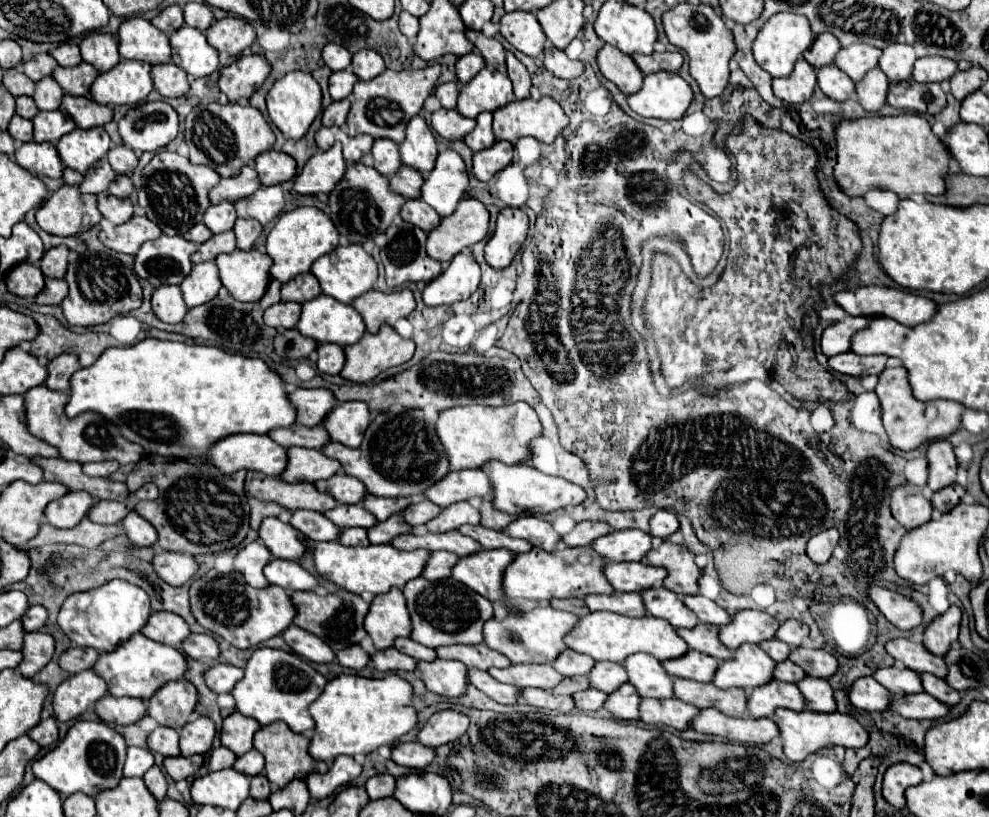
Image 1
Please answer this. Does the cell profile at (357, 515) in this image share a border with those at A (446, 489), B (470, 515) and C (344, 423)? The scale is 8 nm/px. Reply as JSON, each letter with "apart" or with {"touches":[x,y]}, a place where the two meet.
{"A":"apart","B":"apart","C":"apart"}

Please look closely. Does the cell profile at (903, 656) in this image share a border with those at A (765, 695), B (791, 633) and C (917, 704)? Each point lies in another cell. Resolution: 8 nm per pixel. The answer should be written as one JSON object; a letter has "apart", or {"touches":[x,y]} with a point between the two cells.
{"A":"apart","B":"apart","C":"apart"}

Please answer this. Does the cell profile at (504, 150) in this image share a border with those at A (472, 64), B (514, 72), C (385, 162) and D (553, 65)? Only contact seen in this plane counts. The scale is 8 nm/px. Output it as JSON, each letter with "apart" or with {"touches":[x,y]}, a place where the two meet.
{"A":"apart","B":"apart","C":"apart","D":"apart"}

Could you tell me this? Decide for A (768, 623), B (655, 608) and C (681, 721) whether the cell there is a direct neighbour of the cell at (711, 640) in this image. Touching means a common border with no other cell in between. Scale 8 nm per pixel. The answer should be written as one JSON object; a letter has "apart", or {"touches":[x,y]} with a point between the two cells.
{"A":{"touches":[722,641]},"B":{"touches":[689,628]},"C":"apart"}

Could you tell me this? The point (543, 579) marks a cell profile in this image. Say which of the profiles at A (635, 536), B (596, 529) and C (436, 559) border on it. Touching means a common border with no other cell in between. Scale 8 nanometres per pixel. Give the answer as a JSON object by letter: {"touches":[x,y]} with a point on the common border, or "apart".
{"A":{"touches":[598,553]},"B":{"touches":[576,546]},"C":"apart"}

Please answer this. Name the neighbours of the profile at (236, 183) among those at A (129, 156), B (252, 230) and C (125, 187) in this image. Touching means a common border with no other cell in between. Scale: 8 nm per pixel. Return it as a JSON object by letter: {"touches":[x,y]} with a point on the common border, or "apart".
{"A":"apart","B":"apart","C":"apart"}

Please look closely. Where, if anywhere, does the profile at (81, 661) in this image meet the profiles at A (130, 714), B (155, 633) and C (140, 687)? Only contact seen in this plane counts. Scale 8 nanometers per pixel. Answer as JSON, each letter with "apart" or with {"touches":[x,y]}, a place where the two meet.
{"A":"apart","B":"apart","C":{"touches":[96,660]}}

